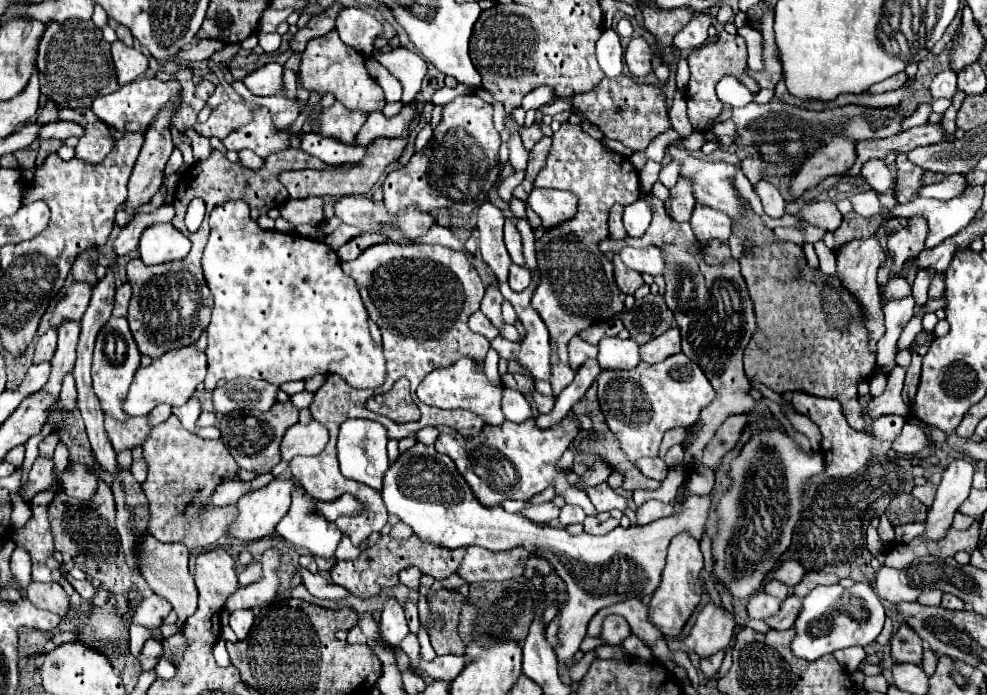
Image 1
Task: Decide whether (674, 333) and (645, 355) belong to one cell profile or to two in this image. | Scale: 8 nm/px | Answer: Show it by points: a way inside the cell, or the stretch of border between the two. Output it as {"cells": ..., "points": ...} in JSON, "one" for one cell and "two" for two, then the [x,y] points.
{"cells":"one","points":[[658,343]]}

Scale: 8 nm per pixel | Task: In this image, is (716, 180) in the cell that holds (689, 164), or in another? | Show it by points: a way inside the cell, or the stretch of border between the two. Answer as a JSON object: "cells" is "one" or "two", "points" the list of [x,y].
{"cells":"one","points":[[703,167]]}

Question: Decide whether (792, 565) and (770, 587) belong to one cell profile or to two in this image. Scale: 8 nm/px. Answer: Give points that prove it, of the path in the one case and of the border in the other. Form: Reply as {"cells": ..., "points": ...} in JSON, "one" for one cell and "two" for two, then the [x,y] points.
{"cells":"two","points":[[771,577],[773,579],[779,580],[780,582],[783,582],[784,584],[786,584],[786,586],[789,586],[789,589],[791,589]]}

